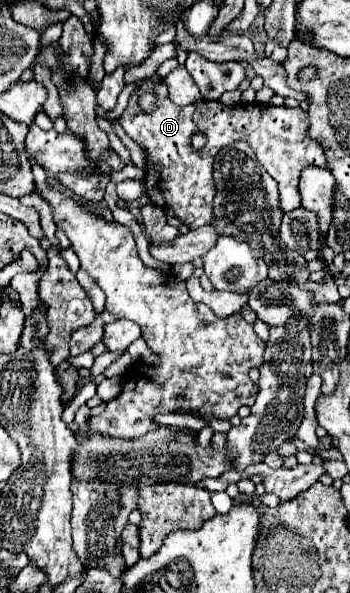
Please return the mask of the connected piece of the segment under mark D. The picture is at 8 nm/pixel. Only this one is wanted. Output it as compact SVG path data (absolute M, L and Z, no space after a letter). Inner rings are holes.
M145 82L133 96L130 97L125 112L119 118L121 126L125 128L125 132L147 152L147 170L145 170L145 192L151 198L151 202L155 206L161 208L169 208L175 212L175 216L179 220L183 220L187 226L191 228L199 228L205 224L211 224L213 220L213 158L215 154L225 148L231 142L237 140L245 140L249 146L253 146L259 162L265 166L265 170L277 180L279 184L279 192L281 192L281 208L285 212L291 212L293 208L299 206L301 198L299 198L299 176L307 166L327 166L327 158L325 152L321 148L321 144L317 140L313 140L307 130L309 130L309 118L307 112L303 108L285 108L285 106L261 106L257 102L253 104L237 104L237 106L225 106L221 102L209 102L209 100L199 100L195 104L189 106L177 106L169 100L169 92L167 92L167 84L165 82ZM147 92L153 92L157 98L157 106L155 112L143 112L139 108L139 98ZM193 134L205 134L207 144L201 150L193 150L191 146L191 136Z

